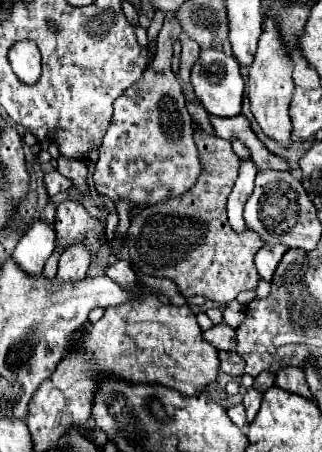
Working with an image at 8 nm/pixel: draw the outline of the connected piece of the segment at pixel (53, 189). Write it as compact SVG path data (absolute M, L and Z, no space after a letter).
M58 171L46 173L44 175L44 183L46 183L46 189L48 189L50 197L54 197L54 195L58 195L58 193L62 193L62 191L66 191L66 189L72 187L72 181L66 179L64 175L60 175Z

